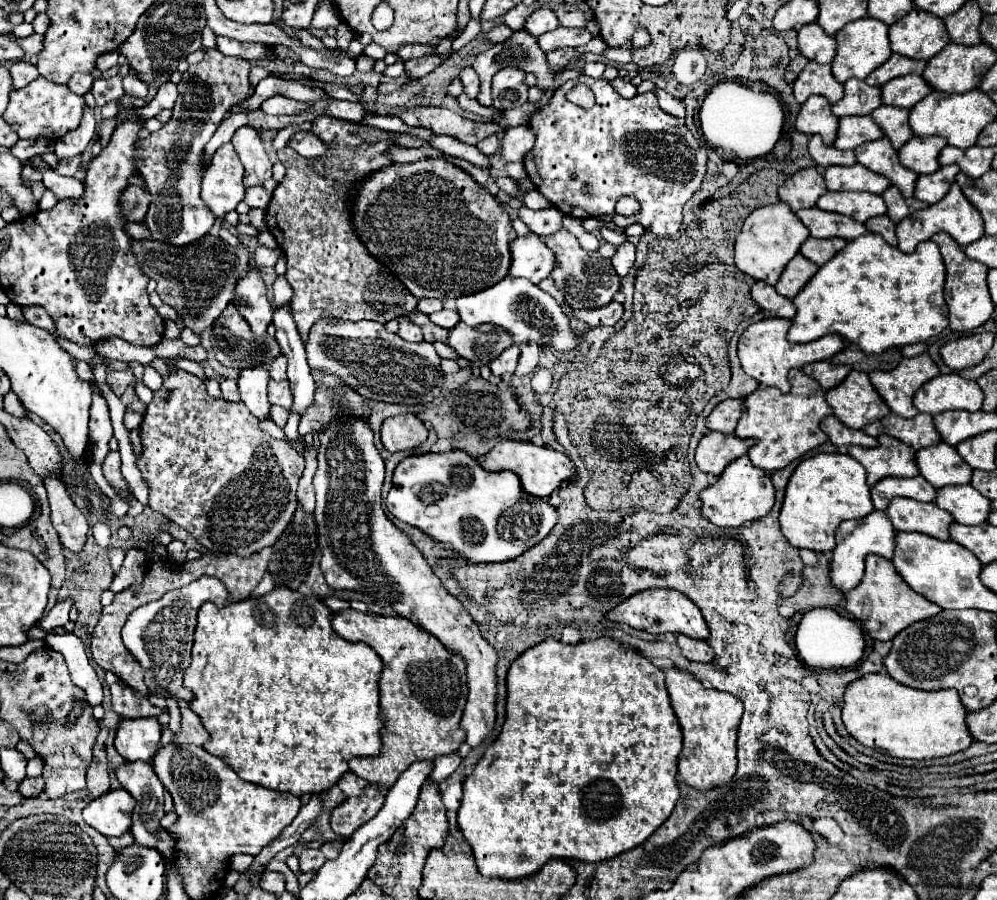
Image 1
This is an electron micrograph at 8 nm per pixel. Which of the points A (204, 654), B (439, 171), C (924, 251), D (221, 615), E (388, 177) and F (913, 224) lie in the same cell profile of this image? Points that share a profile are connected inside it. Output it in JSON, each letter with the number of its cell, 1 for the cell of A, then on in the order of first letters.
{"A":1,"B":2,"C":3,"D":1,"E":2,"F":4}

